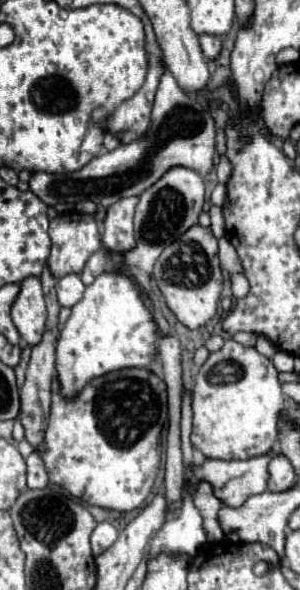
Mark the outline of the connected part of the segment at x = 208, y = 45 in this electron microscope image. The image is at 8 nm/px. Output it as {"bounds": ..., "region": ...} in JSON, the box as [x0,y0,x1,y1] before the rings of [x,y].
{"bounds":[200,35,222,59],"region":[[[200,35],[200,47],[202,47],[206,59],[216,59],[222,49],[222,39],[214,37],[214,35]]]}

